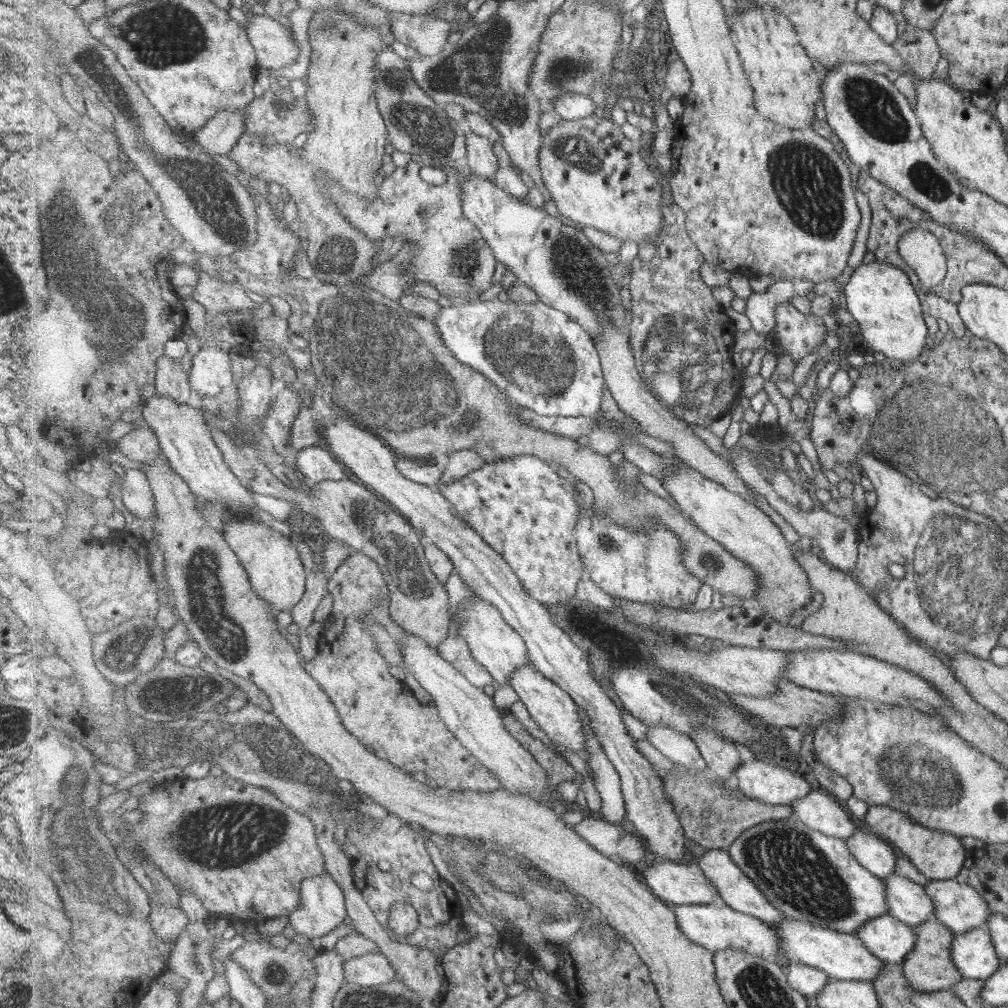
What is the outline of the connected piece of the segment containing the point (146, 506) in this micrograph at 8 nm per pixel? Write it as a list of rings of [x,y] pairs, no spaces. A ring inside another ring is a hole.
[[[128,469],[122,475],[127,511],[138,518],[154,518],[156,502],[147,474],[141,469]]]

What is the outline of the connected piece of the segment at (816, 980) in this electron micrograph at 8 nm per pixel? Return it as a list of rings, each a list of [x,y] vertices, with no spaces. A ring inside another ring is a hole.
[[[789,964],[786,968],[789,984],[806,996],[817,996],[828,986],[831,977],[824,970],[802,964]]]

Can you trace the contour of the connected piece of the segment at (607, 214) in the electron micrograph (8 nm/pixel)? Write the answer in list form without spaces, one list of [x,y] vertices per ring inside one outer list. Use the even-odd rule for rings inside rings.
[[[595,116],[582,118],[577,122],[577,130],[567,130],[567,136],[561,132],[561,149],[557,149],[557,136],[554,125],[545,135],[538,157],[542,180],[559,213],[565,211],[567,218],[573,218],[579,226],[593,226],[623,239],[623,242],[641,244],[648,240],[657,244],[659,231],[664,227],[663,188],[639,154],[637,142],[629,140],[611,119]]]

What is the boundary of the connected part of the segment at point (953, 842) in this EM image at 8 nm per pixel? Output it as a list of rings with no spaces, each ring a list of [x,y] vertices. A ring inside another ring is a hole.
[[[885,805],[870,807],[864,818],[872,834],[886,841],[898,854],[905,856],[919,874],[931,881],[953,879],[963,864],[963,848],[952,833],[940,832],[917,824],[911,817]]]

